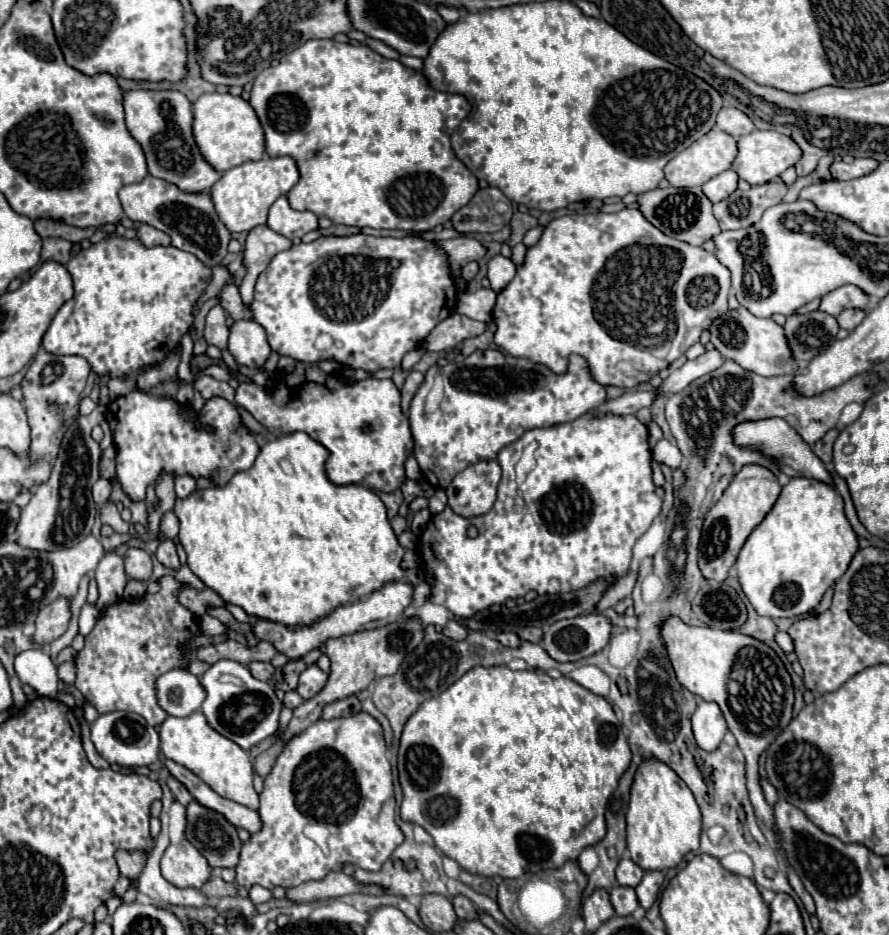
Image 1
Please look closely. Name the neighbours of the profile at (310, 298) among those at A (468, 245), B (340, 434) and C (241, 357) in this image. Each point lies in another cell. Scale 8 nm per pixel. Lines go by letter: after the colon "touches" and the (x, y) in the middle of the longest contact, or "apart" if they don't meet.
A: touches (448, 262)
B: touches (305, 363)
C: touches (265, 333)

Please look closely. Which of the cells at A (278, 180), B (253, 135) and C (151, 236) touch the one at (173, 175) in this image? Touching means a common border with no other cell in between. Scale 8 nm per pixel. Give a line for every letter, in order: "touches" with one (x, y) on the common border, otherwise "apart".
A: touches (214, 182)
B: touches (197, 145)
C: apart

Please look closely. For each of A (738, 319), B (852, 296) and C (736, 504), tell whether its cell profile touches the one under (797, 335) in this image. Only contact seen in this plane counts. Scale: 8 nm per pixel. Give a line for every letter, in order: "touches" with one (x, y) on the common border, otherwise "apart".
A: touches (788, 344)
B: touches (827, 313)
C: apart

